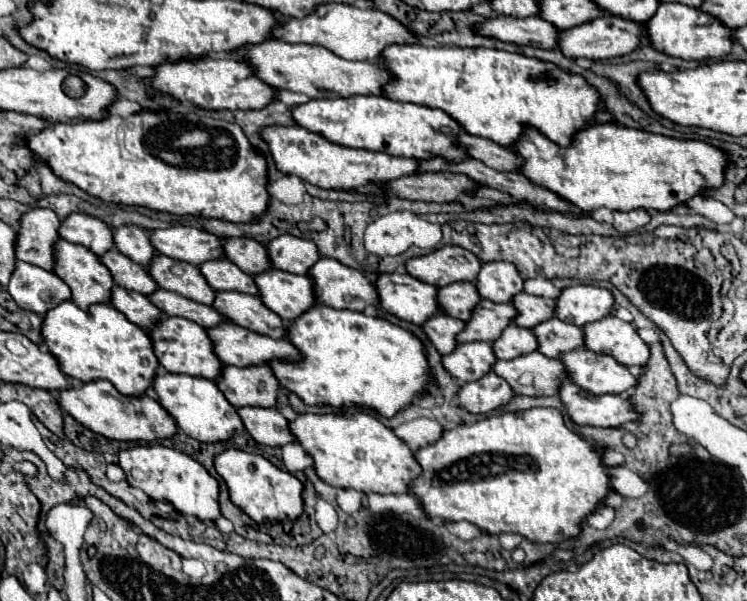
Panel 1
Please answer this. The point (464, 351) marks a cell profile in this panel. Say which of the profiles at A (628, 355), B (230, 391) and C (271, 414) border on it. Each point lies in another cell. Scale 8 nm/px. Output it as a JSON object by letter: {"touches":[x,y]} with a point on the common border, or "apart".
{"A":"apart","B":"apart","C":"apart"}

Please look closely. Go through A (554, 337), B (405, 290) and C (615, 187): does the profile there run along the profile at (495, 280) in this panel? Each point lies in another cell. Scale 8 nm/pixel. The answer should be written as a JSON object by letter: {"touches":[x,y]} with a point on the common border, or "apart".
{"A":"apart","B":"apart","C":"apart"}

